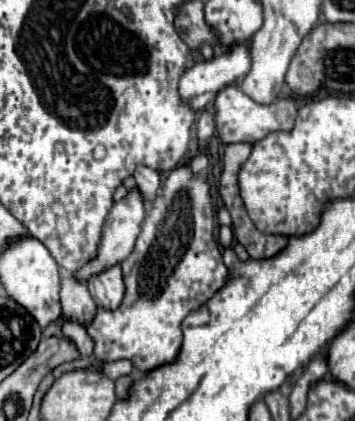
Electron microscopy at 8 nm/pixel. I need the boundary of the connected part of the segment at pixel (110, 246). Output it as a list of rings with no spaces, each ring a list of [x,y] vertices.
[[[129,191],[129,195],[115,203],[111,213],[107,215],[105,219],[105,227],[103,227],[103,235],[101,235],[101,241],[99,241],[99,251],[97,251],[97,257],[89,259],[81,269],[77,269],[75,273],[75,279],[81,281],[81,283],[87,283],[89,277],[93,277],[93,273],[103,273],[105,269],[109,269],[111,265],[117,265],[121,263],[125,257],[131,255],[133,247],[135,247],[135,241],[137,241],[137,235],[141,233],[141,223],[143,223],[143,217],[145,217],[145,203],[141,199],[141,193],[139,191]]]

